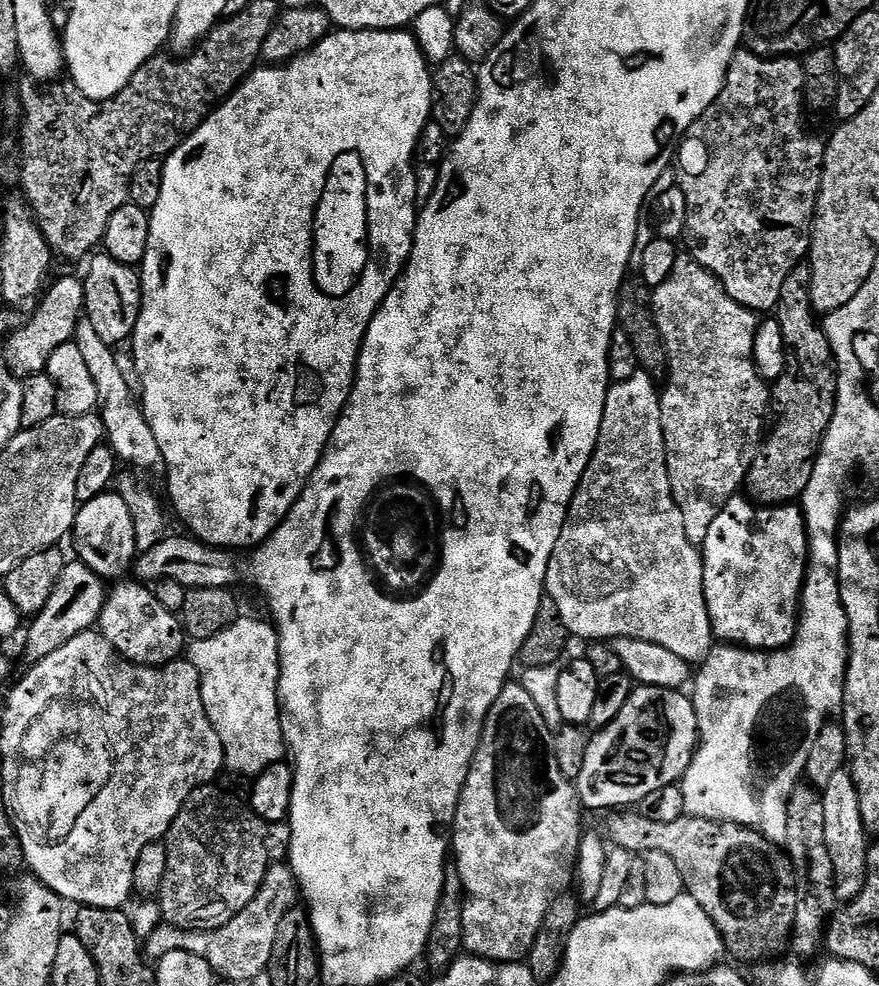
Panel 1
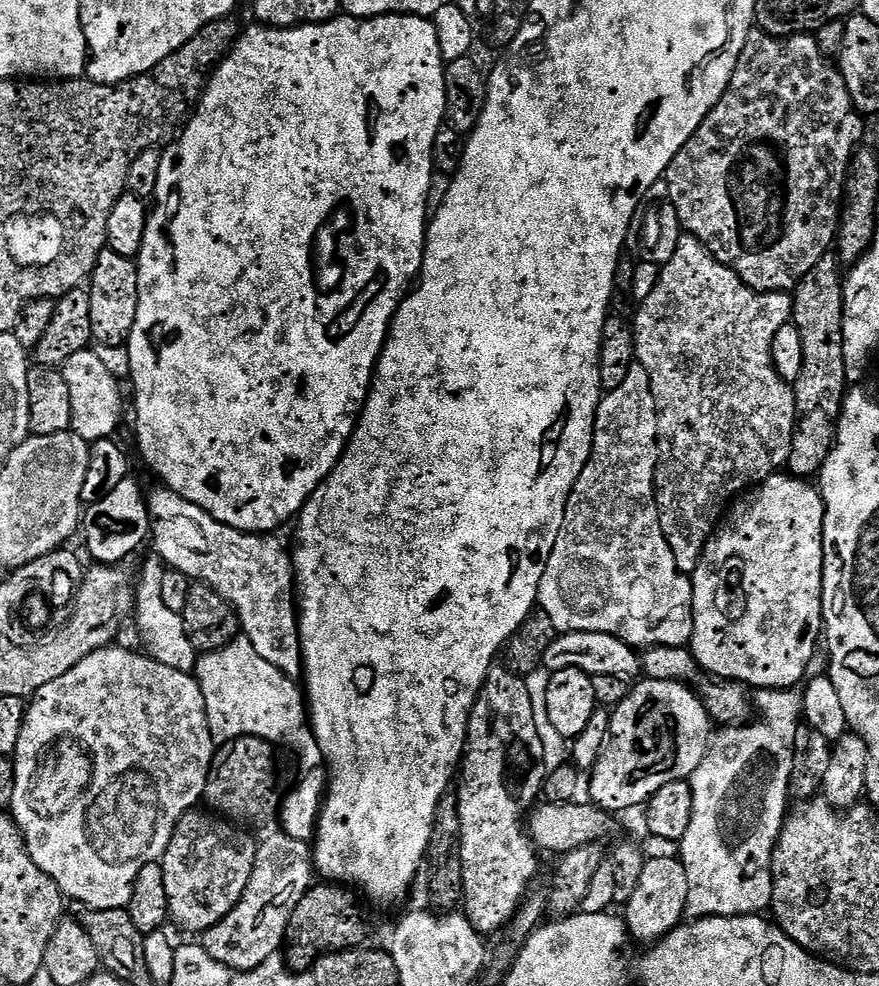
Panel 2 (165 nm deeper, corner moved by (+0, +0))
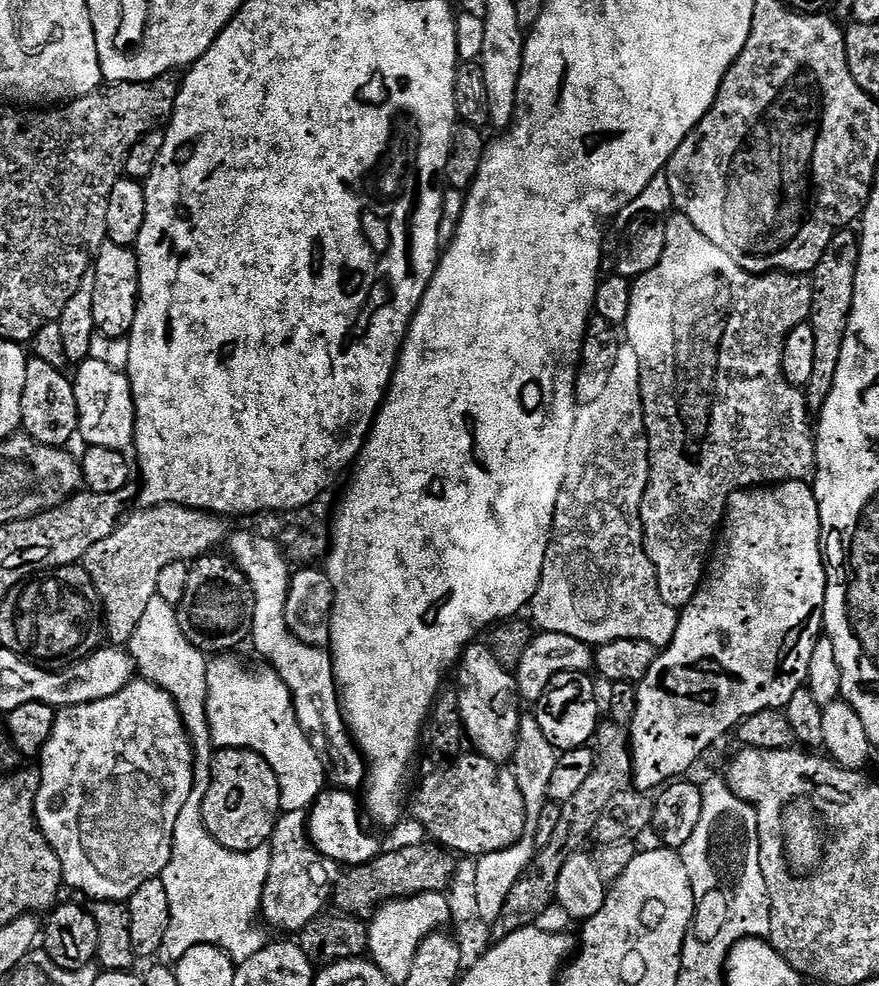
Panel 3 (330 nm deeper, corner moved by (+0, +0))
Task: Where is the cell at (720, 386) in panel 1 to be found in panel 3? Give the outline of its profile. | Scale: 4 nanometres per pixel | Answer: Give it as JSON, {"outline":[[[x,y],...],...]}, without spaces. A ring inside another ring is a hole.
{"outline":[[[672,214],[663,221],[666,230],[666,250],[662,250],[662,258],[654,270],[635,277],[631,281],[629,316],[622,325],[626,333],[627,347],[638,354],[640,367],[640,393],[644,407],[644,429],[648,435],[648,485],[642,498],[640,517],[644,531],[644,549],[650,562],[656,568],[658,594],[662,594],[662,602],[666,606],[682,610],[694,598],[700,589],[706,575],[706,565],[710,560],[710,553],[718,539],[718,529],[721,527],[726,511],[728,499],[735,492],[743,492],[757,486],[771,486],[782,484],[786,480],[804,480],[813,475],[816,467],[816,437],[813,421],[808,421],[810,409],[805,393],[799,388],[784,382],[782,374],[782,350],[790,330],[805,323],[812,315],[812,282],[807,275],[789,274],[787,272],[769,272],[767,274],[753,274],[744,272],[726,250],[718,250],[706,234],[702,234],[692,223],[690,218],[679,214]]]}

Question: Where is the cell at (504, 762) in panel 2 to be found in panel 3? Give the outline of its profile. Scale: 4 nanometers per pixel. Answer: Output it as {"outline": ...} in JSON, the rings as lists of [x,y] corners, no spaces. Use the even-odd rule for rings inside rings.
{"outline":[[[484,642],[468,645],[458,661],[459,672],[459,714],[465,737],[470,741],[471,747],[473,744],[476,747],[473,749],[486,759],[497,762],[511,761],[515,754],[522,717],[522,699],[515,675],[494,658],[494,654]]]}

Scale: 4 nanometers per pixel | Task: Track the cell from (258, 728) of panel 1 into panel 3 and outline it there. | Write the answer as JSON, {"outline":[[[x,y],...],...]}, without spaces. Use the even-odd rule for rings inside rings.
{"outline":[[[224,654],[213,659],[209,663],[206,674],[206,690],[208,691],[206,710],[208,711],[213,745],[217,749],[247,748],[264,758],[273,768],[274,774],[279,777],[282,785],[280,794],[281,813],[302,812],[311,809],[314,801],[320,797],[320,793],[325,791],[326,779],[322,762],[319,761],[318,754],[314,752],[306,733],[298,724],[298,718],[295,717],[291,693],[274,671],[251,672],[250,669],[243,668],[238,661],[231,660],[232,658],[231,655]]]}

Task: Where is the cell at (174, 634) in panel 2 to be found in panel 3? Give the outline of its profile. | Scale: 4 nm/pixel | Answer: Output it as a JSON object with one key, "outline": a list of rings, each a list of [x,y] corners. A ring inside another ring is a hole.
{"outline":[[[160,596],[150,598],[150,602],[146,606],[142,619],[138,621],[138,630],[134,630],[134,634],[128,640],[126,651],[132,658],[135,671],[139,673],[143,679],[150,681],[151,684],[158,685],[166,694],[170,694],[170,698],[176,704],[176,709],[180,711],[180,717],[184,723],[184,728],[188,732],[188,741],[192,744],[192,789],[190,790],[190,798],[186,798],[186,802],[182,806],[182,810],[178,814],[178,822],[174,822],[174,838],[172,839],[172,853],[170,854],[170,862],[164,867],[162,879],[166,886],[166,898],[170,898],[170,930],[166,930],[166,938],[164,939],[163,955],[168,955],[169,961],[175,962],[182,958],[182,954],[186,954],[186,950],[194,950],[194,946],[202,946],[209,944],[215,948],[220,948],[231,958],[233,964],[239,966],[246,963],[250,958],[254,958],[254,954],[258,954],[269,943],[270,936],[266,931],[265,925],[262,923],[260,907],[262,906],[262,890],[266,886],[266,878],[270,874],[270,847],[265,846],[260,849],[250,850],[248,853],[231,852],[224,849],[215,838],[207,832],[206,826],[203,824],[203,799],[206,798],[207,788],[211,784],[212,759],[214,755],[214,745],[212,735],[210,734],[210,724],[208,722],[208,711],[206,710],[206,698],[208,691],[206,690],[206,674],[210,663],[209,657],[203,652],[199,652],[197,648],[190,642],[190,638],[186,638],[186,634],[182,634],[182,626],[178,626],[178,614],[175,607],[170,602],[162,602]]]}

